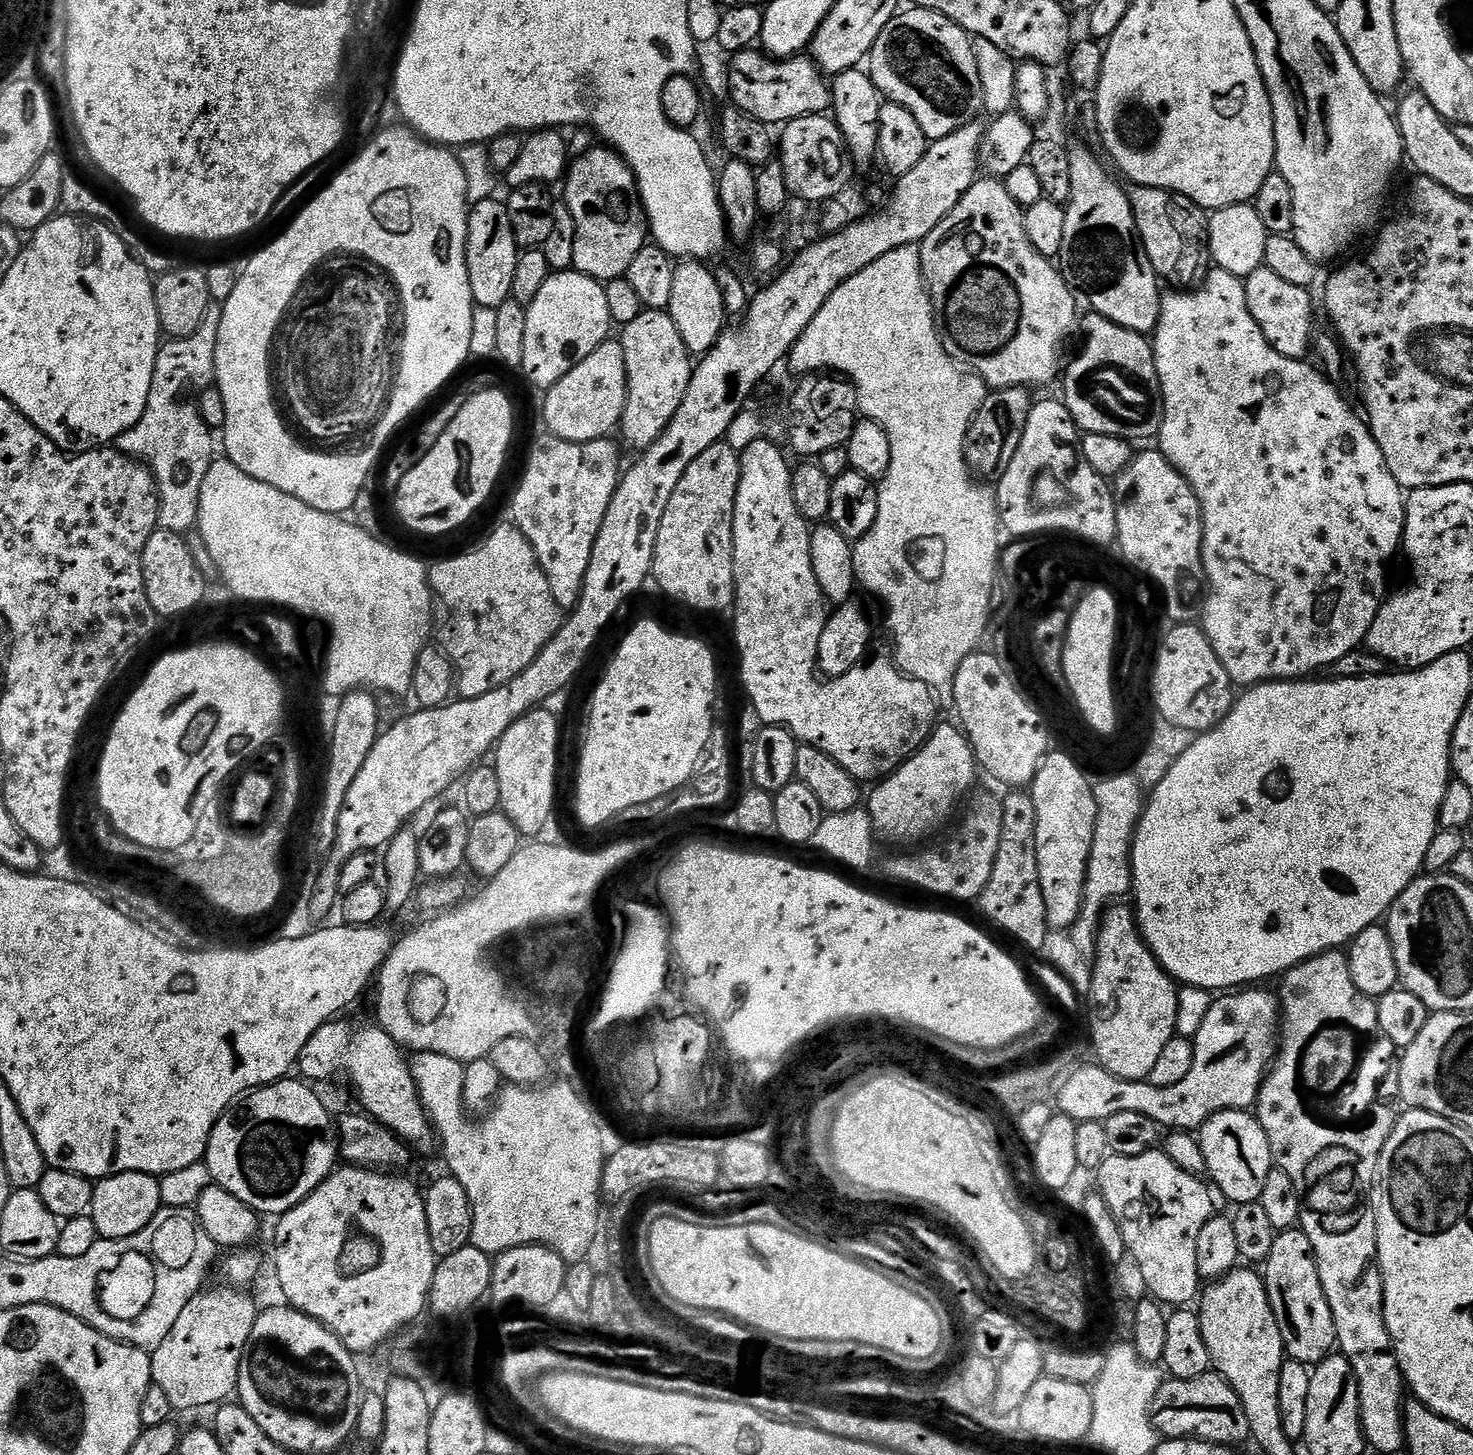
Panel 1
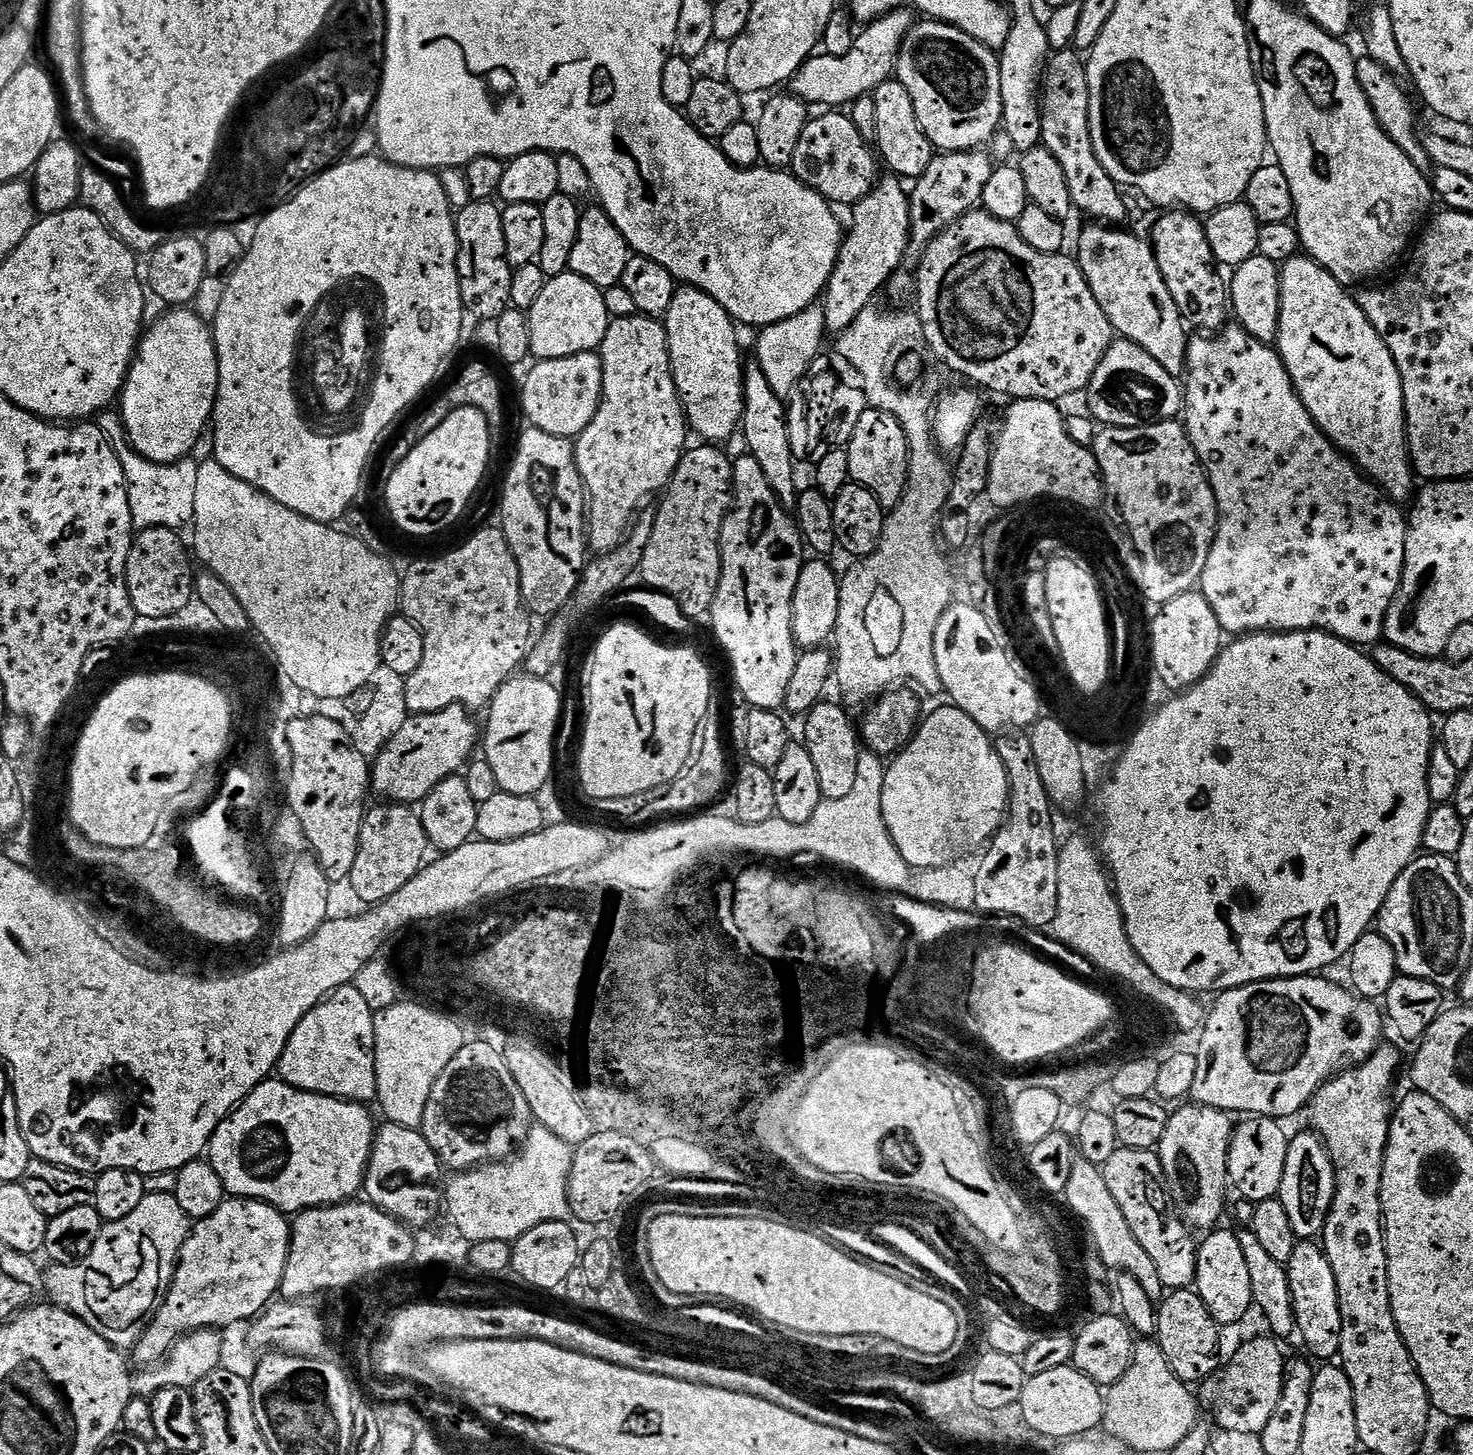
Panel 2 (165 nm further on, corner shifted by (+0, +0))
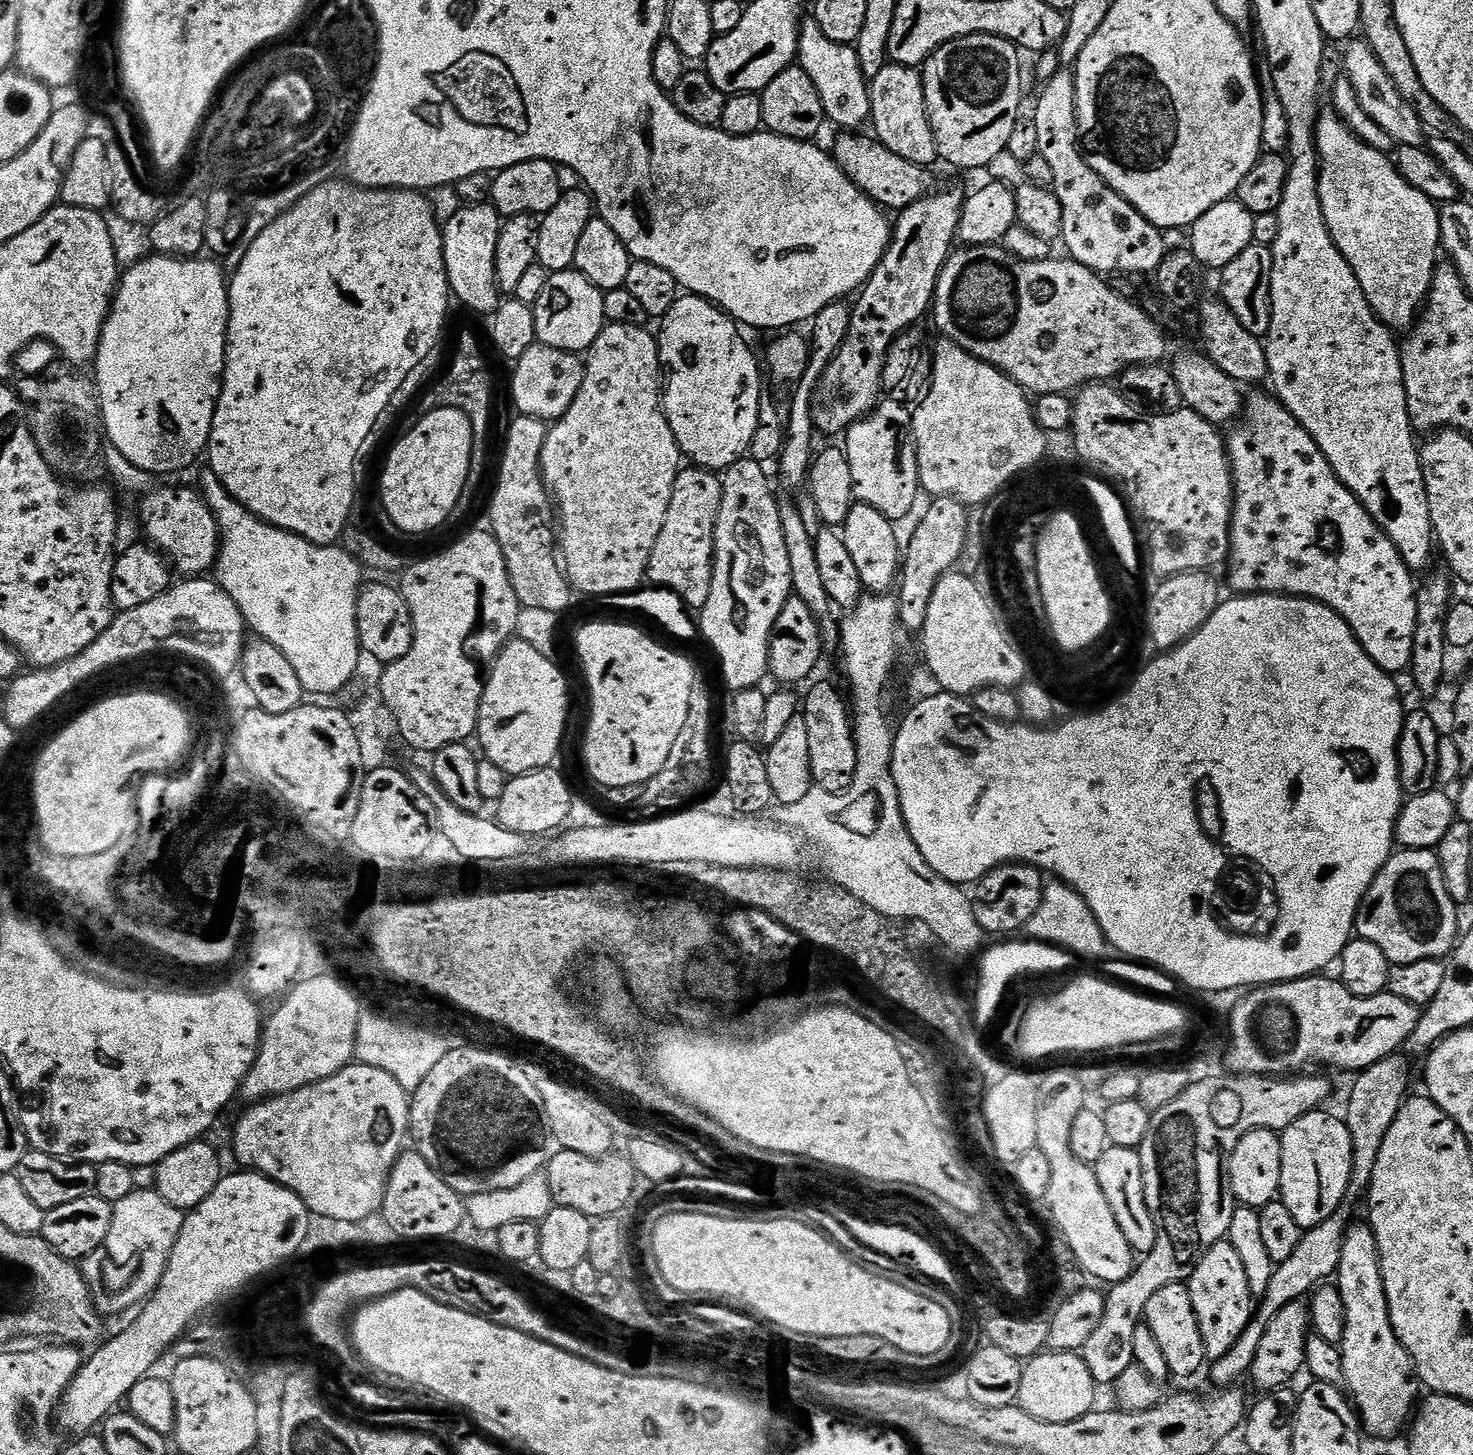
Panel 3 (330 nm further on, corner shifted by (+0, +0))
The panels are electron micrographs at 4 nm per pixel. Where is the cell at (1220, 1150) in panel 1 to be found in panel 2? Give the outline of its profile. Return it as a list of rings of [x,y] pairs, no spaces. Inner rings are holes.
[[[1267,1116],[1244,1118],[1235,1125],[1230,1150],[1228,1151],[1228,1178],[1233,1189],[1240,1191],[1243,1199],[1259,1202],[1272,1197],[1279,1197],[1282,1174],[1286,1170],[1286,1154],[1288,1153],[1289,1133],[1284,1133],[1285,1125],[1278,1120],[1270,1120]]]

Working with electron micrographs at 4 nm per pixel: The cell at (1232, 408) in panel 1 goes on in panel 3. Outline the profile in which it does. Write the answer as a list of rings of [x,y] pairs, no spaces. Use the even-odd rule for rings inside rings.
[[[1264,390],[1253,391],[1256,393],[1247,397],[1246,407],[1243,409],[1238,423],[1231,429],[1233,432],[1227,433],[1226,436],[1234,493],[1232,501],[1232,546],[1228,550],[1226,561],[1227,568],[1229,567],[1228,584],[1233,588],[1231,591],[1236,594],[1265,592],[1275,596],[1301,596],[1307,600],[1322,602],[1326,606],[1330,606],[1330,610],[1334,610],[1348,623],[1350,630],[1354,630],[1358,642],[1366,650],[1366,654],[1370,654],[1370,658],[1382,671],[1389,674],[1407,673],[1412,666],[1414,634],[1418,622],[1418,606],[1416,605],[1418,584],[1412,581],[1414,579],[1412,569],[1406,566],[1402,554],[1398,554],[1394,542],[1390,542],[1390,538],[1381,530],[1378,522],[1374,522],[1374,518],[1370,518],[1370,514],[1362,506],[1362,502],[1358,502],[1356,495],[1338,479],[1336,471],[1330,466],[1330,462],[1326,458],[1326,454],[1322,454],[1318,442],[1314,442],[1314,438],[1301,426],[1298,418],[1294,418],[1294,414],[1290,414],[1288,407],[1280,403],[1275,395],[1269,394],[1267,396],[1266,393],[1260,391]]]

